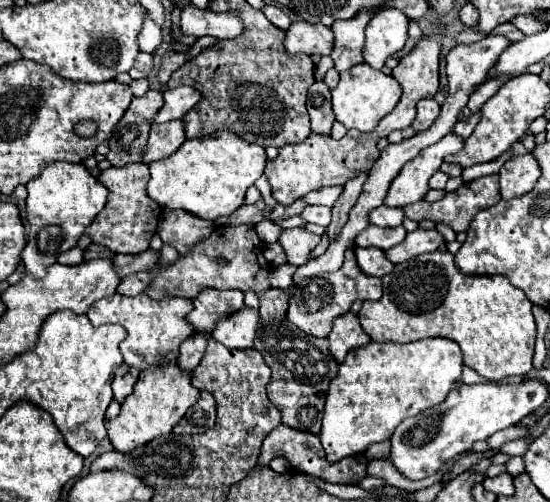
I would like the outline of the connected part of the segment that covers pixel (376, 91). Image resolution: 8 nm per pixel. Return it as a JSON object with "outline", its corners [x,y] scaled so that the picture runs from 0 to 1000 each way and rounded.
{"outline":[[[653,125],[635,141],[620,145],[616,169],[602,185],[605,185],[605,225],[613,241],[620,241],[631,257],[678,261],[685,241],[722,209],[722,201],[733,189],[733,173],[711,149],[682,141],[667,125]]]}

